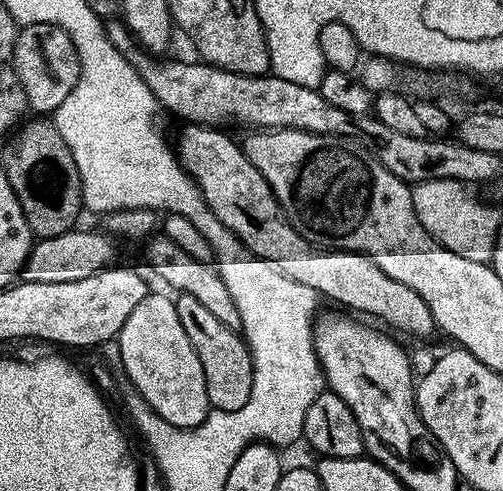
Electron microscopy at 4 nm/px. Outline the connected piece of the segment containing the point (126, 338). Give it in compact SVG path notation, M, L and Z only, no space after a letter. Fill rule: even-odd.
M148 294L124 322L116 337L116 346L120 350L122 371L136 386L136 390L148 402L148 406L164 422L172 422L177 428L195 428L204 422L211 412L208 402L208 386L204 382L204 366L184 334L180 314L168 295Z

